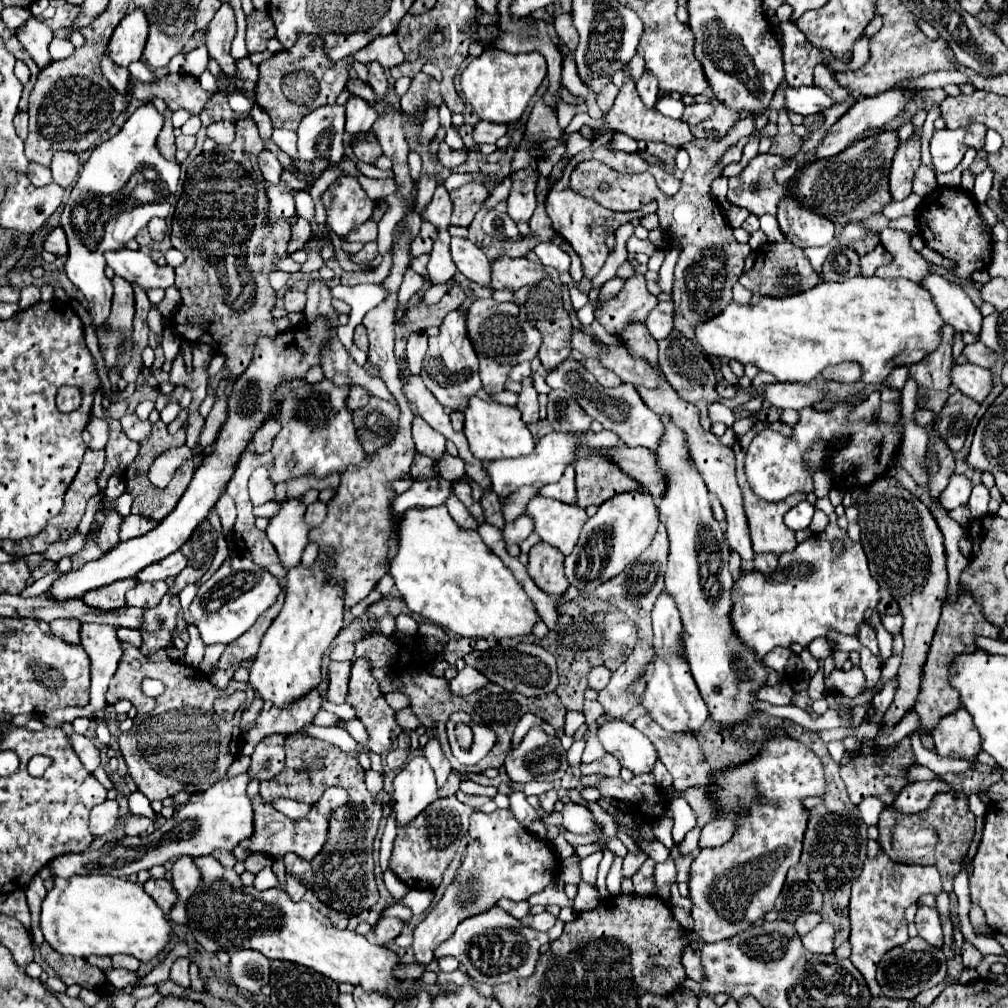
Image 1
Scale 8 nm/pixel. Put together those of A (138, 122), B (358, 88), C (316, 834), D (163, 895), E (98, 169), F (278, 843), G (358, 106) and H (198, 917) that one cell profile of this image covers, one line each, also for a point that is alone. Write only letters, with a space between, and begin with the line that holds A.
A E
B
C F
D
G
H

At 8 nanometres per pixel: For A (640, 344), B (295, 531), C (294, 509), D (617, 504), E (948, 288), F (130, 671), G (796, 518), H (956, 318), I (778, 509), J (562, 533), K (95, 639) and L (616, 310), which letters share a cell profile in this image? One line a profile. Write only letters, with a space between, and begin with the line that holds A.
A
B C
D
E H
F
G
I
J
K
L

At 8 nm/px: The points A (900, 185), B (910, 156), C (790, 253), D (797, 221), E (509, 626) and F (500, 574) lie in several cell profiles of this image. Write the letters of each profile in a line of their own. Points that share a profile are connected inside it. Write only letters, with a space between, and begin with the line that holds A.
A B
C
D
E F

